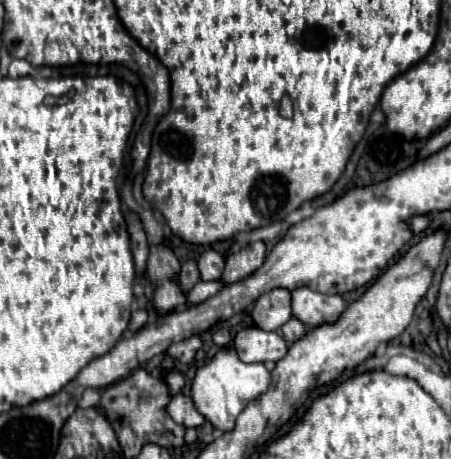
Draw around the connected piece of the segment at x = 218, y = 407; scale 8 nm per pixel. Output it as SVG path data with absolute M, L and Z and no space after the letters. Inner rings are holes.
M233 346L221 348L209 364L197 370L193 384L191 384L191 398L195 402L195 408L219 430L233 430L237 416L243 412L243 408L257 400L261 394L267 392L271 382L271 374L265 368L263 362L251 362L245 364L239 360L237 350Z

